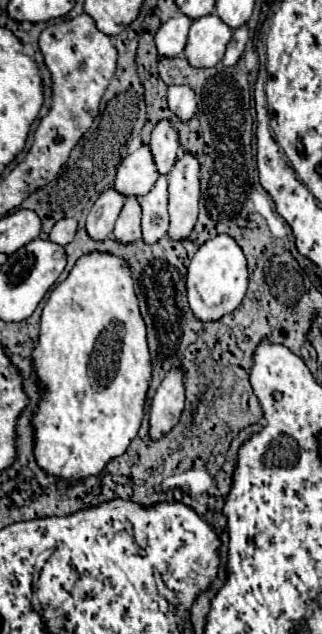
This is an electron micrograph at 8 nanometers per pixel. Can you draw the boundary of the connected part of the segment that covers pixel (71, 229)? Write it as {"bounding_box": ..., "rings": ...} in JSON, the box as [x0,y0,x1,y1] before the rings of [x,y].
{"bounding_box":[50,218,78,246],"rings":[[[66,218],[66,220],[58,220],[58,224],[54,224],[54,228],[50,230],[50,240],[60,244],[60,246],[66,246],[74,240],[74,234],[76,234],[76,226],[78,222],[74,218]]]}

